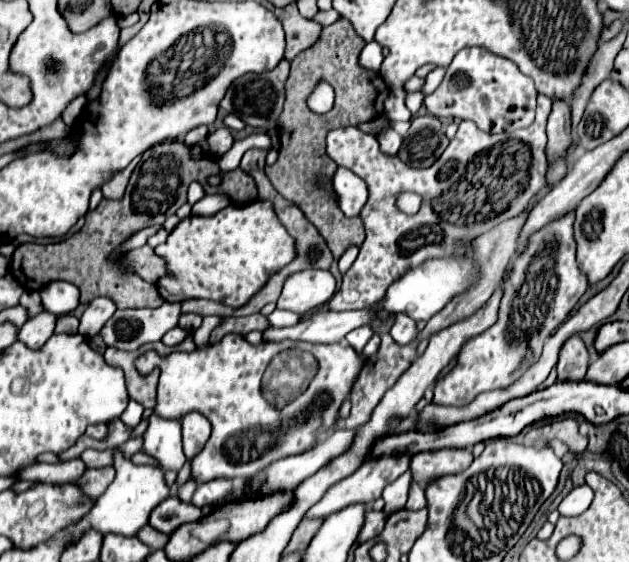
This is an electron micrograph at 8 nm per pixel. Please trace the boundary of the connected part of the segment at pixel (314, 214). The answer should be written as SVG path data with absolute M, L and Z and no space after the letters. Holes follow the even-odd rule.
M339 18L335 24L327 26L321 34L321 40L301 52L291 62L291 74L285 84L285 110L281 114L281 148L279 148L279 160L275 166L267 166L267 176L275 190L283 194L285 198L293 200L305 216L317 226L319 234L325 238L327 246L331 248L335 258L341 258L345 248L349 244L361 244L365 236L365 228L361 220L345 218L339 206L335 206L333 192L321 182L321 178L333 180L333 174L337 170L337 164L327 158L325 152L325 136L335 126L359 126L363 122L369 122L377 114L383 112L383 104L387 96L391 94L389 86L381 78L379 72L365 70L359 64L361 54L361 36L357 36L353 24L345 18ZM319 82L327 82L335 90L335 104L325 114L315 114L307 106L307 98L315 90Z

